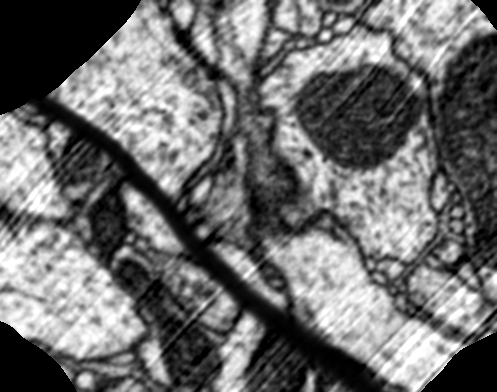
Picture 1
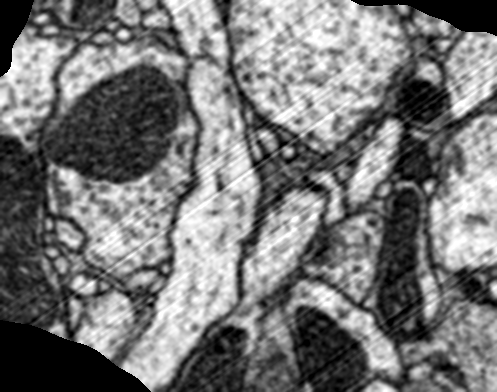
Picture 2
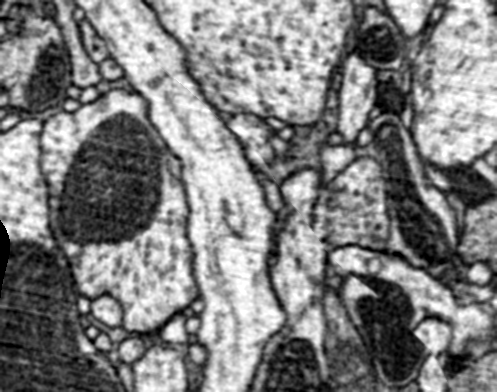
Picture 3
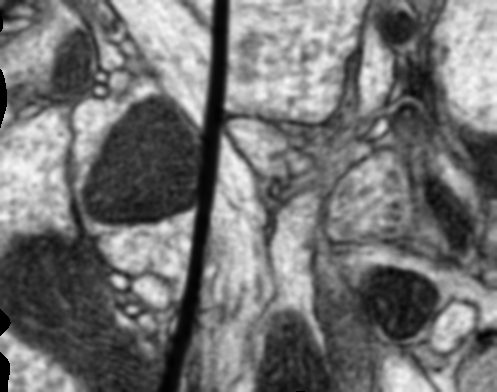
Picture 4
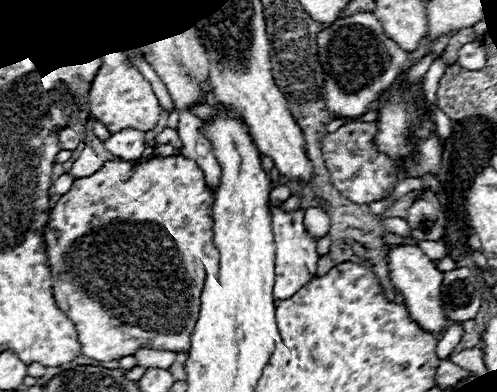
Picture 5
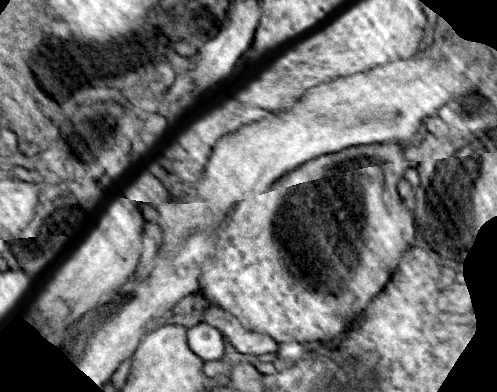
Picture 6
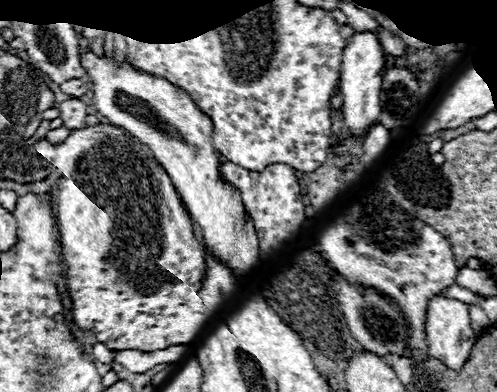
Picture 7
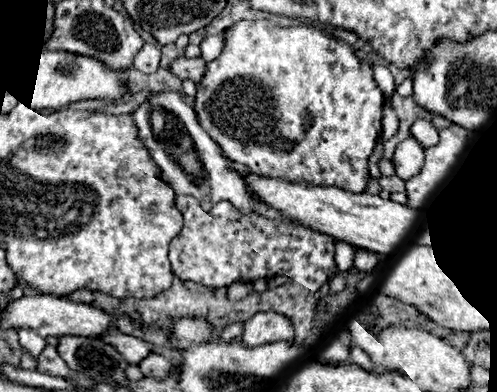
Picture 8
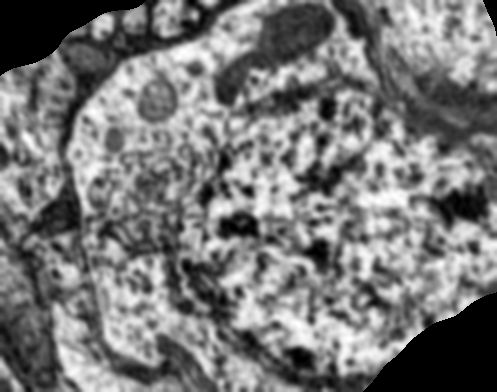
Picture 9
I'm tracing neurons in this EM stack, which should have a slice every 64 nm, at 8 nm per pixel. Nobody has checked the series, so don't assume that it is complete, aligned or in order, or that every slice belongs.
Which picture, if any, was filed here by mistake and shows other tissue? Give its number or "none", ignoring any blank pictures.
9

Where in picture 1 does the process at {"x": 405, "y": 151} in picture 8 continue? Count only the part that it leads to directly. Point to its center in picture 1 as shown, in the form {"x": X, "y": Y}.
{"x": 449, "y": 252}

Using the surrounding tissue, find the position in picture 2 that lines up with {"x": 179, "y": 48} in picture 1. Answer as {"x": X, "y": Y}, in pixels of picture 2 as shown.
{"x": 245, "y": 3}

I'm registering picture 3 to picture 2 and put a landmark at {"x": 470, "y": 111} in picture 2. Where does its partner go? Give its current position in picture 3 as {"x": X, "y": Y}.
{"x": 420, "y": 35}

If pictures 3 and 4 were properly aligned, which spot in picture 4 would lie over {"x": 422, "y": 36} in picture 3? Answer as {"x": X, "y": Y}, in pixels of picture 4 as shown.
{"x": 433, "y": 10}

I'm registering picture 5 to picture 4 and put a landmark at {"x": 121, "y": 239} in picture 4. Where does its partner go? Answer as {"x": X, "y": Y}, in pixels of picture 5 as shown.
{"x": 80, "y": 217}

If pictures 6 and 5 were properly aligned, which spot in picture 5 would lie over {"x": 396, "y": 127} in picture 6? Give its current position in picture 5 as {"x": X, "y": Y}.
{"x": 195, "y": 359}

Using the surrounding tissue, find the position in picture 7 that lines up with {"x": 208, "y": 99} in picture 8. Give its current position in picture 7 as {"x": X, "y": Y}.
{"x": 106, "y": 144}

